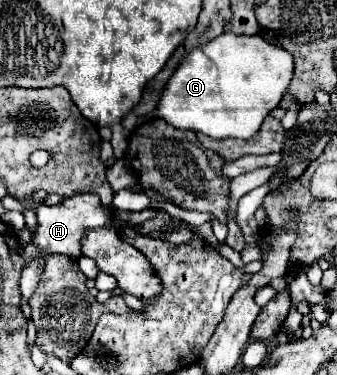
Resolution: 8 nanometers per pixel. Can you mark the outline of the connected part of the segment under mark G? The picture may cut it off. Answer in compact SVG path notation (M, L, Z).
M224 32L212 42L192 50L184 56L172 78L168 80L164 94L158 102L158 116L174 124L182 130L202 132L210 138L252 138L258 134L264 118L280 104L284 92L288 90L294 78L294 56L280 48L278 44L270 44L262 34L254 36L234 36L232 32Z

